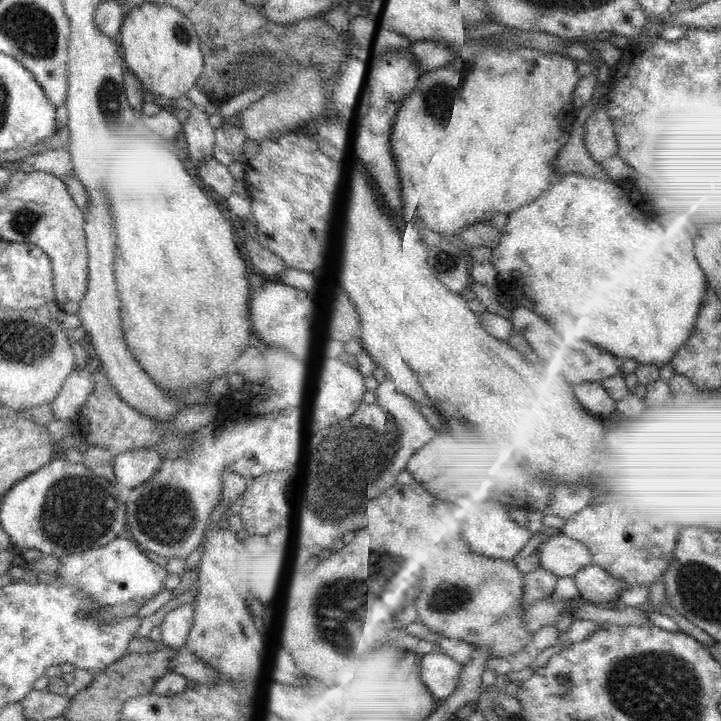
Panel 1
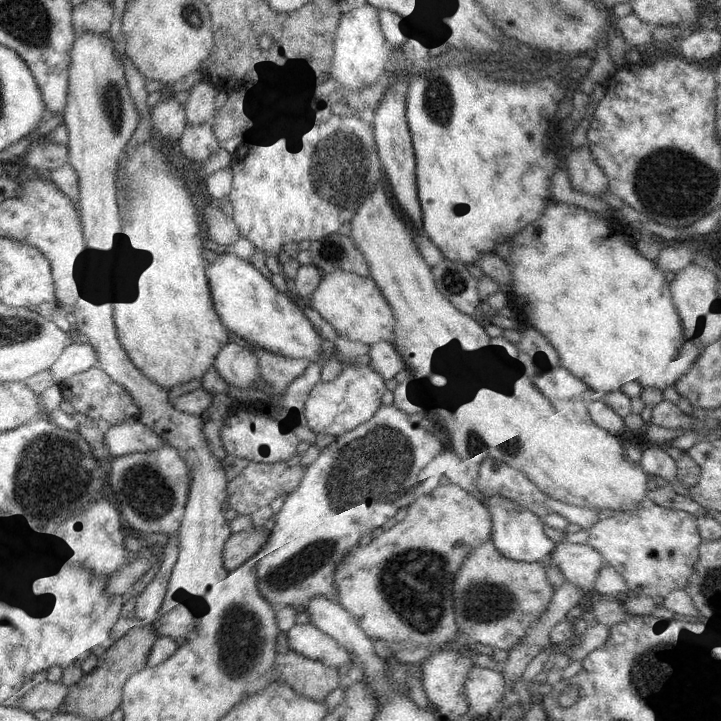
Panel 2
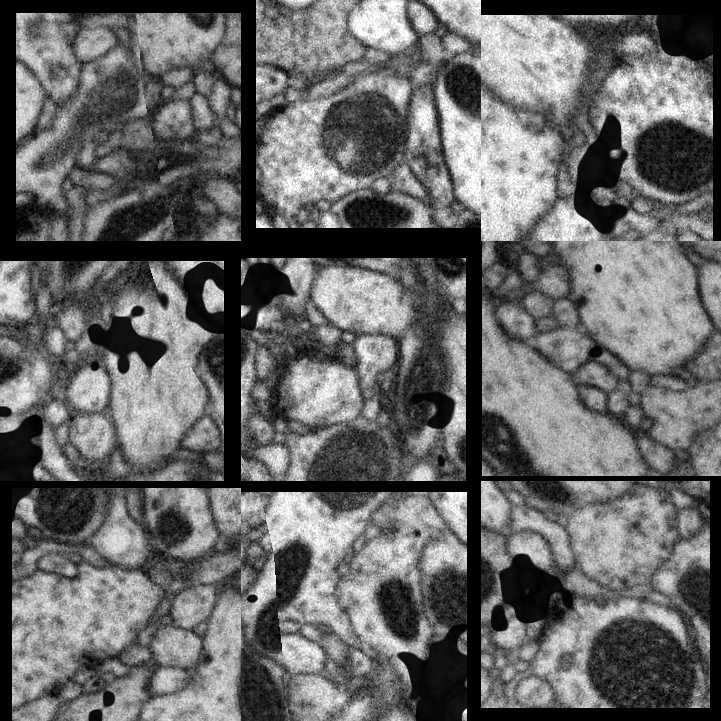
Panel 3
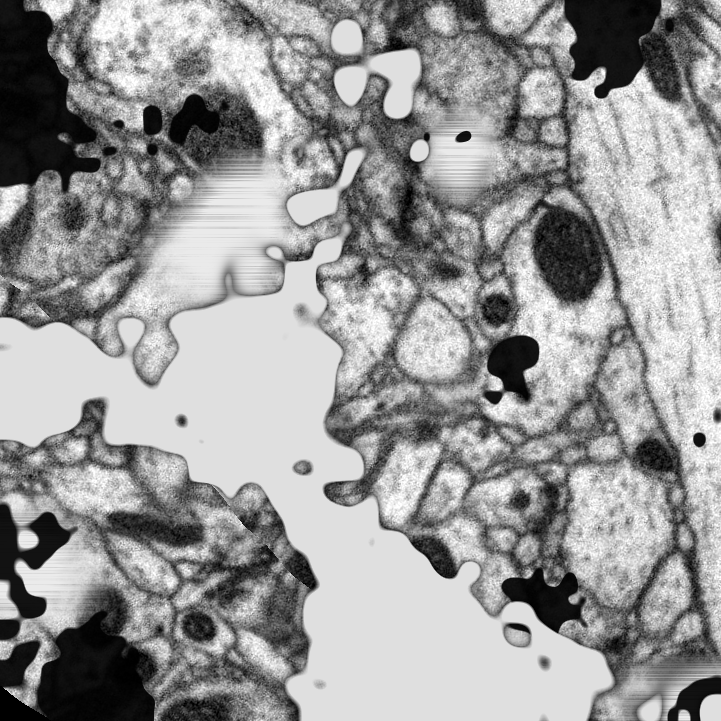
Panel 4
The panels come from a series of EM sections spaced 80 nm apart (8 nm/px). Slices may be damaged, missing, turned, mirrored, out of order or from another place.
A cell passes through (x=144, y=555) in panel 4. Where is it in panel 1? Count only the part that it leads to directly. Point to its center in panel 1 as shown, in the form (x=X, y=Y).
(x=289, y=704)

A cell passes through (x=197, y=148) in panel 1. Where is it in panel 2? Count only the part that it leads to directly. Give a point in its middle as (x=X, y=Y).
(x=198, y=105)

